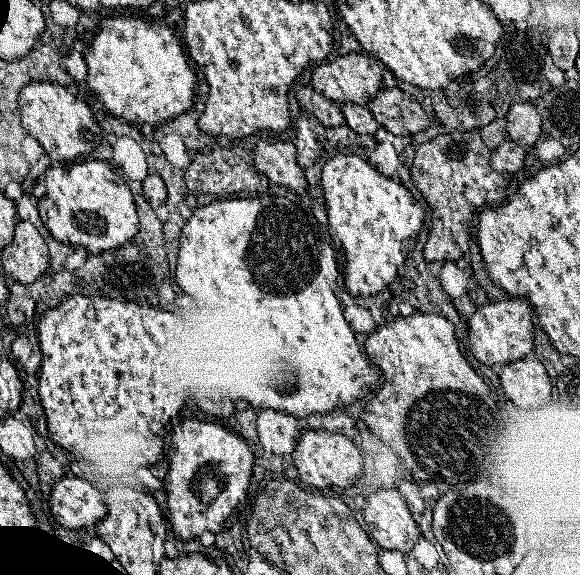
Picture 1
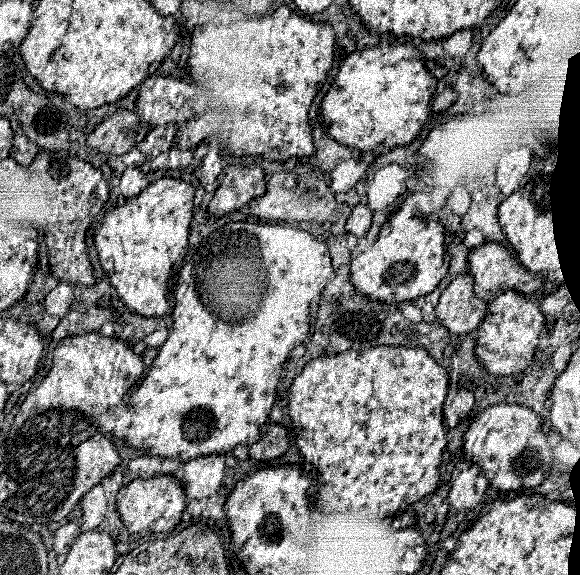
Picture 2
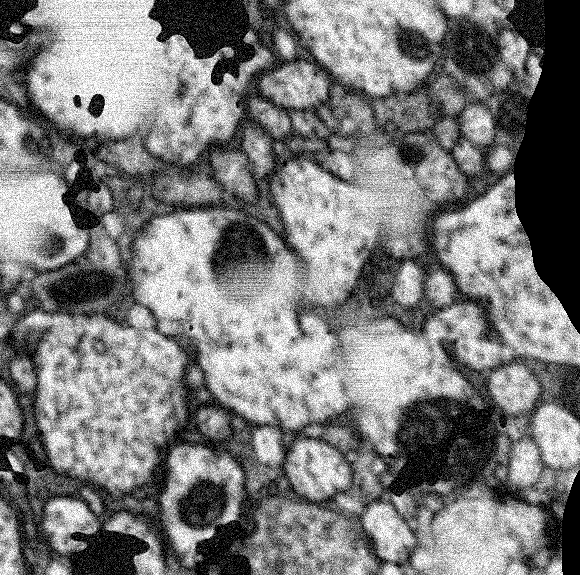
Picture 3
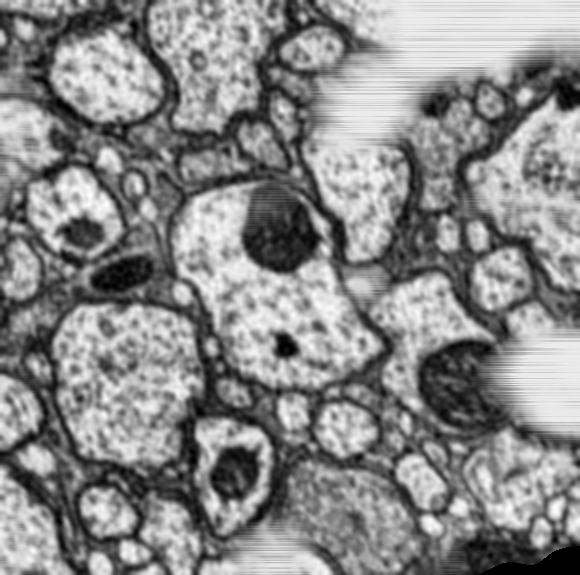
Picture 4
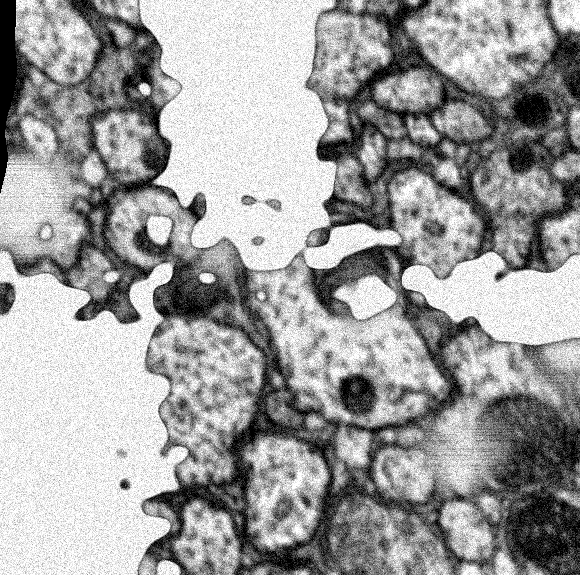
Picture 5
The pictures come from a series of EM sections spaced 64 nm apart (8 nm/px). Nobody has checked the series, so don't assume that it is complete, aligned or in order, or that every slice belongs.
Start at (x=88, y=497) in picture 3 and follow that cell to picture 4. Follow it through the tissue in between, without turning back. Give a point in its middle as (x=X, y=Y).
(x=113, y=478)

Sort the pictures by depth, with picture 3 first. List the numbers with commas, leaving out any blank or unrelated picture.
3, 4, 1, 2, 5

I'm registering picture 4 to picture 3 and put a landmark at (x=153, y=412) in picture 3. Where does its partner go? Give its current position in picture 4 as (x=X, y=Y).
(x=174, y=391)

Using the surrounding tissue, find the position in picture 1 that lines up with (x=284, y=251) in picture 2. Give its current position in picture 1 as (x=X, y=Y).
(x=230, y=225)

